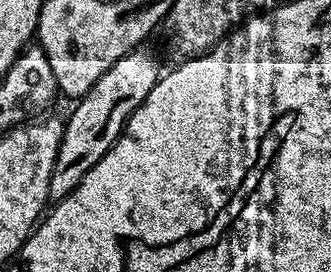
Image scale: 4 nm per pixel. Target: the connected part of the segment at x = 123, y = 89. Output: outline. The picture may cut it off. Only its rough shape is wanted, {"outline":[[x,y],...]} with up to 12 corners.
{"outline":[[118,58],[64,120],[48,195],[61,200],[125,135],[162,67]]}

